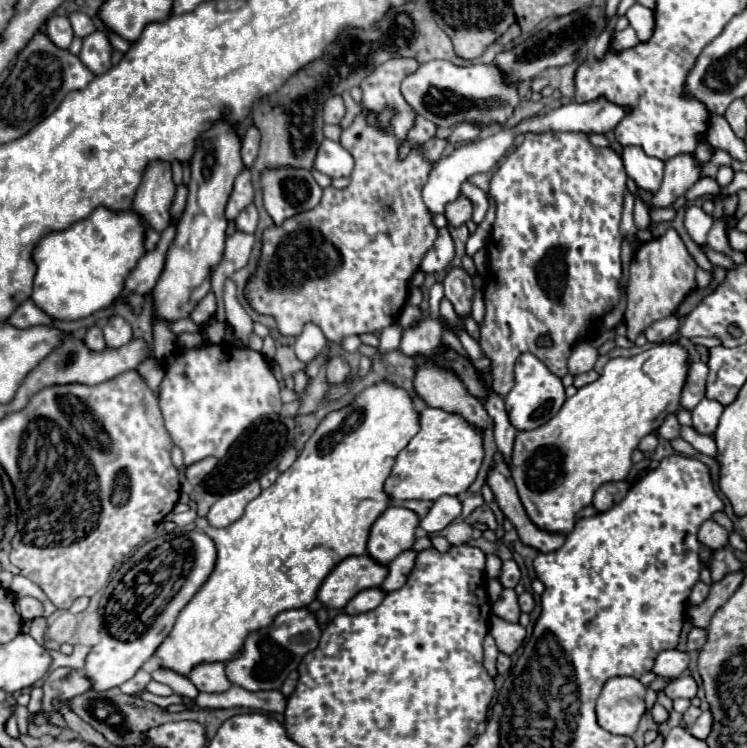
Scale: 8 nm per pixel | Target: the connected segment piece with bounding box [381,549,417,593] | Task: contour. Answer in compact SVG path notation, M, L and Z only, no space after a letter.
M407 549L407 551L403 551L395 561L389 563L389 575L387 575L387 579L383 581L383 585L381 585L383 591L389 593L389 591L395 591L395 589L403 587L403 583L407 581L407 575L409 575L411 569L415 567L415 555L417 555L417 551Z

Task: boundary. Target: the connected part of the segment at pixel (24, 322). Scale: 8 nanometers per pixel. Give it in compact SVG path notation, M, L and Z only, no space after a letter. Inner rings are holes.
M23 301L9 317L9 323L13 327L19 327L19 329L27 329L27 327L33 327L33 325L51 325L53 319L47 317L39 307L35 307L31 301Z

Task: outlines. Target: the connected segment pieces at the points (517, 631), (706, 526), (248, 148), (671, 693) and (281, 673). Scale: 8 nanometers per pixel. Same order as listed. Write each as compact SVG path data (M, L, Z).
M495 615L491 617L489 633L493 635L499 651L505 655L513 655L525 639L525 627L521 627L519 623L509 623Z
M705 521L703 525L701 525L701 529L699 529L699 541L705 545L705 547L709 547L709 549L713 549L713 551L717 551L717 549L727 549L729 547L729 531L727 529L723 529L719 523L715 523L715 521Z
M249 127L243 141L241 141L241 159L245 163L245 167L251 167L253 161L257 159L257 151L259 151L259 131L257 127Z
M683 675L683 677L677 677L671 683L667 683L663 687L663 693L669 699L679 699L679 697L693 699L697 695L697 683L695 683L695 679L691 675Z
M307 607L281 611L269 627L253 631L245 639L241 653L225 663L225 675L233 685L239 685L247 691L279 689L287 675L297 669L301 659L317 647L319 635L321 627L317 623L317 617Z

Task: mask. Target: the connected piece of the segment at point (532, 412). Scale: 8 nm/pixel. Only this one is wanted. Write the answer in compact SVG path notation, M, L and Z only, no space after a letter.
M523 353L517 363L521 363L521 371L515 373L515 387L505 397L507 401L507 413L511 415L511 423L519 431L537 429L543 423L547 423L565 403L565 387L557 375L553 375L535 355Z

